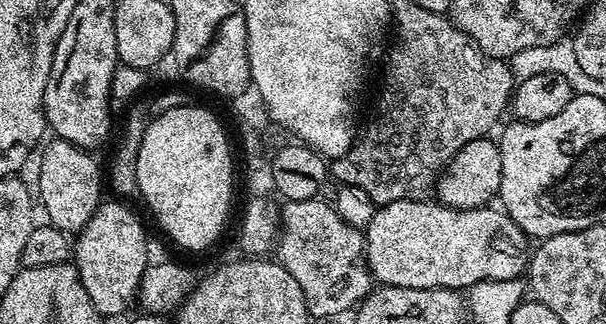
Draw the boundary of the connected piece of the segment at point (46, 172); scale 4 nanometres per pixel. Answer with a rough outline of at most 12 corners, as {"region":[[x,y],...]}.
{"region":[[52,138],[40,195],[51,226],[77,233],[105,183],[95,155]]}

